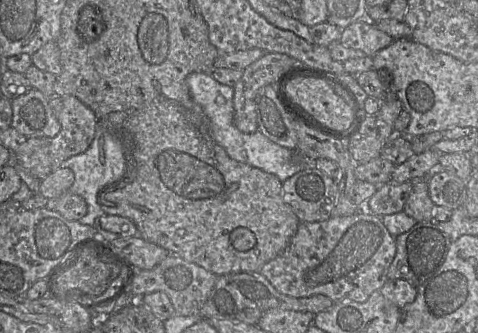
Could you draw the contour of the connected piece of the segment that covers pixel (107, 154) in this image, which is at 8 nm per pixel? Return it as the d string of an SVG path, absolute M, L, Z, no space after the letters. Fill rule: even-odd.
M99 125L88 149L65 160L60 168L72 170L75 176L74 183L67 192L81 196L87 203L87 213L78 221L84 225L94 226L96 219L105 214L98 204L100 191L105 186L119 181L126 173L126 151L123 142L115 133L106 126Z

